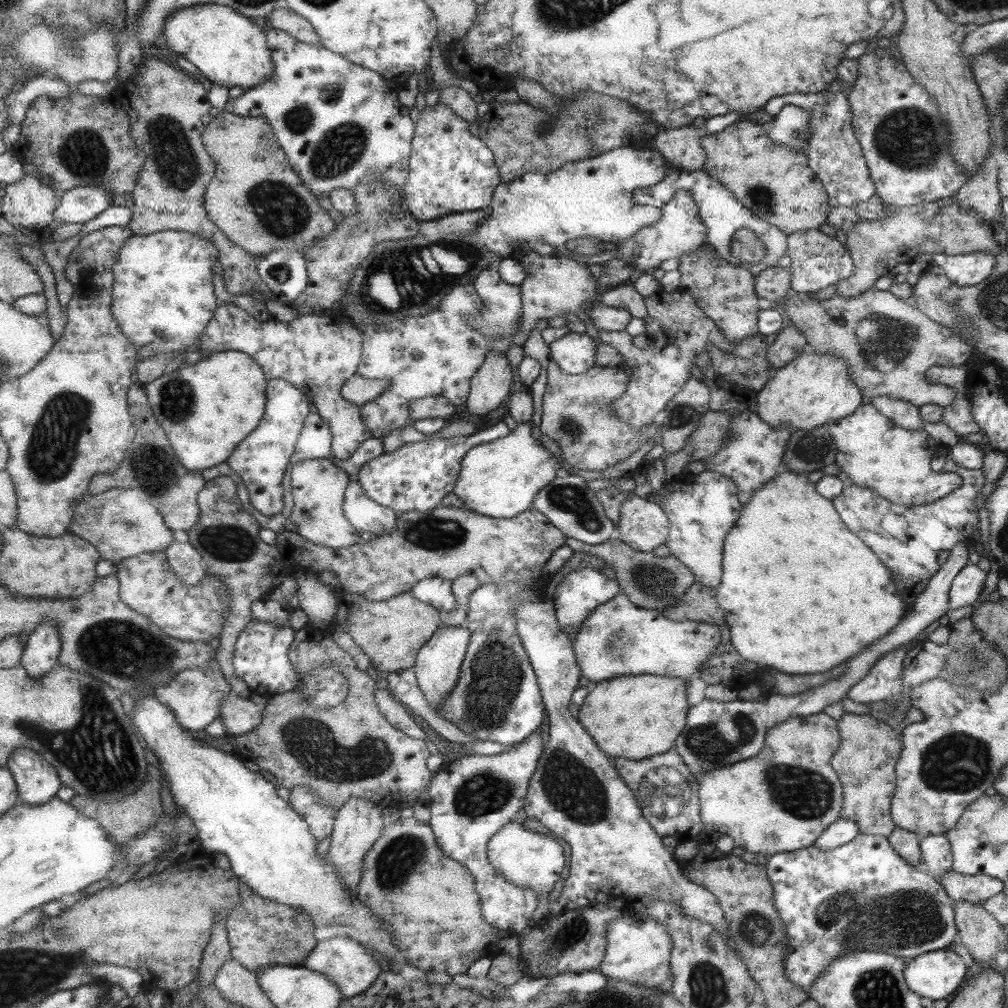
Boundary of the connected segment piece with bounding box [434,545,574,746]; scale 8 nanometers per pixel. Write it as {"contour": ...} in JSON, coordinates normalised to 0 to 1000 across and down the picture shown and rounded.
{"contour":[[[563,541],[553,544],[540,563],[540,570],[532,572],[528,578],[477,578],[468,587],[464,597],[464,611],[458,619],[468,627],[467,639],[463,643],[455,677],[435,698],[435,702],[431,702],[435,709],[454,719],[454,723],[474,735],[488,735],[503,740],[518,737],[538,720],[542,712],[538,684],[514,628],[511,600],[527,594],[542,593],[538,581],[562,560],[568,548]]]}

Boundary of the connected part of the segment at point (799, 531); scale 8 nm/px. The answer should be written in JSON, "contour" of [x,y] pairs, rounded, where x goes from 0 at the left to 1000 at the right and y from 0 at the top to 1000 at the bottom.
{"contour":[[[778,465],[766,477],[758,479],[758,483],[754,483],[754,486],[746,491],[746,496],[737,501],[737,510],[734,511],[730,523],[722,529],[718,539],[717,571],[712,585],[713,603],[720,607],[719,617],[724,623],[725,637],[734,650],[744,657],[766,661],[771,666],[785,670],[816,668],[849,653],[849,650],[857,648],[859,642],[865,642],[865,638],[869,638],[871,634],[879,632],[883,626],[888,625],[899,612],[901,602],[892,591],[892,583],[884,571],[883,564],[856,536],[853,536],[853,533],[850,533],[837,520],[825,497],[817,494],[808,485],[808,480],[804,478],[801,470],[795,471]]]}

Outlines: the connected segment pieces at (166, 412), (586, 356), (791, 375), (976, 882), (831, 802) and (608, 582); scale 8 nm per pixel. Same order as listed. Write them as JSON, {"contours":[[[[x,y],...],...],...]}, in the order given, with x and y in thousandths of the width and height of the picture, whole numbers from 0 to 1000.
{"contours":[[[[236,348],[216,349],[201,355],[192,363],[167,366],[163,371],[144,383],[149,403],[153,406],[157,420],[165,427],[175,453],[188,466],[204,466],[222,459],[233,448],[233,444],[258,421],[264,411],[265,374],[245,350]]],[[[565,329],[554,338],[547,339],[546,354],[555,365],[567,372],[586,367],[591,359],[591,343],[581,331]]],[[[803,347],[796,348],[795,353],[768,369],[765,377],[752,389],[753,413],[766,424],[782,422],[784,429],[787,430],[792,427],[804,429],[810,424],[815,424],[815,421],[821,421],[847,411],[855,403],[856,390],[847,379],[844,379],[841,366],[840,358],[832,353],[826,353],[826,351],[813,353]]],[[[941,864],[932,870],[938,886],[948,895],[976,897],[976,894],[995,885],[995,875],[979,868],[962,869]]],[[[815,705],[814,707],[810,707],[801,711],[786,711],[762,723],[759,739],[749,751],[744,751],[724,760],[714,761],[700,767],[694,767],[694,769],[690,770],[693,791],[692,796],[695,803],[695,816],[697,818],[700,817],[700,823],[698,823],[698,825],[700,825],[700,836],[704,839],[709,836],[712,831],[719,828],[728,835],[729,840],[737,841],[739,845],[756,847],[756,849],[759,849],[761,852],[773,845],[786,845],[806,840],[806,837],[809,837],[813,830],[835,810],[836,777],[832,773],[828,762],[825,762],[824,759],[825,752],[829,750],[830,746],[833,746],[834,736],[835,727],[833,726],[832,714],[829,714],[829,710],[823,710],[821,706]]],[[[581,563],[578,566],[565,567],[557,577],[557,581],[552,584],[549,594],[556,623],[565,631],[574,629],[575,622],[583,615],[583,610],[587,610],[587,606],[597,599],[603,598],[603,595],[610,594],[615,587],[614,578],[601,572],[593,564]]]]}

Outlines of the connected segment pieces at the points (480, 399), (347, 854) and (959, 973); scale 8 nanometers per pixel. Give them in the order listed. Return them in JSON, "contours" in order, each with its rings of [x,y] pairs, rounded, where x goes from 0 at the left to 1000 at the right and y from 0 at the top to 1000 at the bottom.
{"contours":[[[[484,349],[479,361],[467,378],[467,390],[458,407],[467,411],[481,412],[492,407],[509,385],[510,369],[503,352]]],[[[348,793],[335,804],[332,812],[332,820],[327,831],[327,840],[324,846],[324,857],[335,862],[336,869],[345,881],[353,884],[353,877],[360,869],[360,857],[365,844],[376,834],[379,829],[379,819],[382,812],[375,806],[369,795],[362,793]]],[[[946,941],[918,944],[901,955],[900,976],[904,982],[925,992],[937,992],[958,970],[958,956]]]]}

